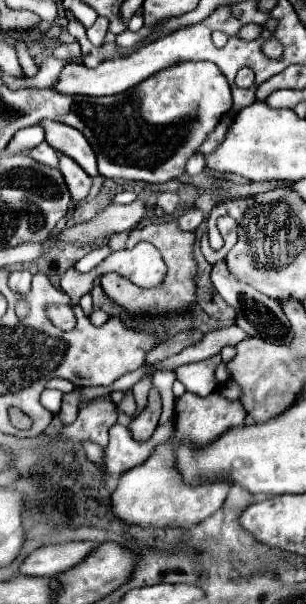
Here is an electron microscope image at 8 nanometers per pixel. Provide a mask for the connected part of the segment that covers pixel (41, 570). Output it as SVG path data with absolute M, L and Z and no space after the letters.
M68 542L34 550L20 566L26 576L56 576L78 566L98 544L96 542Z

